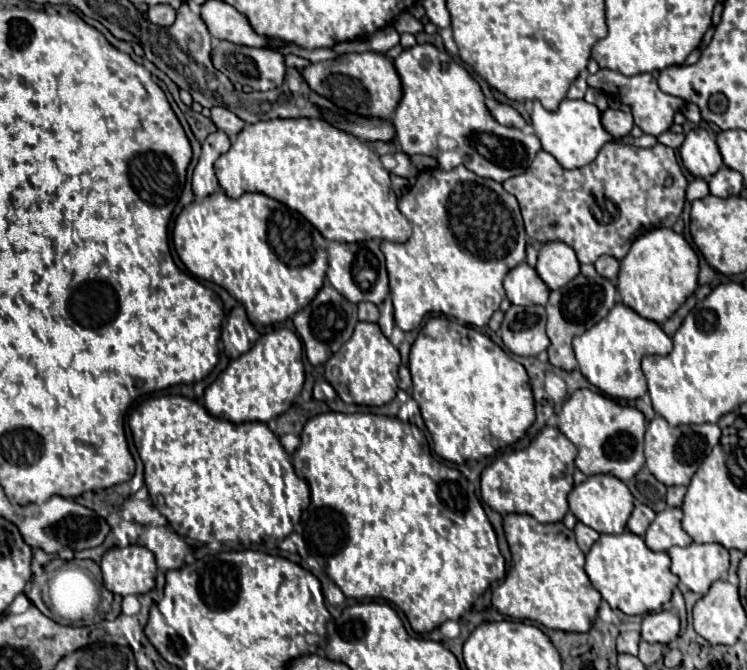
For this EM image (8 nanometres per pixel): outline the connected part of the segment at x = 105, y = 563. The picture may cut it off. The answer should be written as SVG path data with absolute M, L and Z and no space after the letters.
M125 546L109 548L101 558L103 586L109 592L127 596L127 594L145 594L155 586L155 558L153 552L143 546Z

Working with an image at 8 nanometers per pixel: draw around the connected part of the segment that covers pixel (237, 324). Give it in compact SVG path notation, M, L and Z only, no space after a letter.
M237 304L228 315L227 322L222 328L221 339L225 352L230 359L236 359L247 352L255 340L259 340L259 332L247 320L245 308Z

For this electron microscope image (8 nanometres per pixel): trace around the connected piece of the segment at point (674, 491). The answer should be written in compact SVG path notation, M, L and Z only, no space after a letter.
M669 486L669 488L667 488L667 504L679 508L681 502L683 502L685 490L687 490L685 486Z

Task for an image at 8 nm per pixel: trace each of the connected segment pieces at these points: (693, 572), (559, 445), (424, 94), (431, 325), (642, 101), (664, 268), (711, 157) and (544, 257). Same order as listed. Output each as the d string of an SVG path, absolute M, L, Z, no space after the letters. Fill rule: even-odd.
M691 542L689 546L681 548L681 546L671 546L667 550L667 554L671 556L671 572L679 576L679 580L693 592L705 594L709 590L709 586L723 578L725 572L729 570L729 550L723 548L721 544L697 544Z
M545 426L527 448L511 450L501 454L493 464L489 464L481 474L481 498L487 506L499 514L519 512L531 514L543 524L561 522L567 508L567 494L573 488L575 472L575 444L559 432L559 428Z
M415 44L403 50L393 66L401 78L403 96L397 104L393 124L397 130L397 144L409 156L427 154L437 158L443 170L465 166L477 176L503 182L511 176L523 174L535 154L541 150L539 138L535 134L525 134L515 128L501 126L487 110L483 102L483 92L479 84L469 76L469 72L459 66L445 50L433 44ZM449 138L457 146L453 150L443 150L441 140Z
M435 316L435 318L429 318L425 322L425 326L421 328L419 336L415 338L413 346L411 346L411 352L409 352L409 370L411 370L411 376L413 376L413 398L415 402L419 404L421 408L421 416L425 420L425 426L433 438L433 450L443 458L443 460L449 460L449 462L455 462L455 464L463 464L465 460L479 460L479 458L485 458L485 456L491 456L495 454L497 450L501 448L507 448L511 446L513 442L517 442L525 432L527 428L533 424L535 420L535 406L533 406L533 394L531 394L531 384L529 384L529 376L525 372L525 368L513 360L511 356L507 356L489 336L473 330L471 326L463 326L459 324L455 318L449 318L449 316Z
M599 70L597 74L593 74L593 76L587 78L587 84L593 86L593 88L597 88L597 90L601 90L601 92L605 92L605 94L619 94L621 100L623 100L623 104L629 104L629 100L635 100L631 104L631 112L633 112L635 124L645 134L659 136L661 132L665 132L673 124L673 114L675 114L675 102L673 100L679 100L679 98L661 92L659 86L657 86L657 80L651 74L623 76L621 72L615 72L615 70Z
M655 228L655 230L645 232L643 236L639 236L631 244L629 254L621 260L617 292L619 292L619 296L623 296L623 304L633 308L639 316L649 318L657 324L663 324L687 300L687 296L691 296L695 292L697 276L699 276L699 256L691 248L691 244L681 234L673 232L671 228Z
M693 128L687 132L681 146L681 160L683 166L697 178L709 178L723 166L719 146L705 128Z
M545 242L539 248L535 270L547 284L547 288L555 290L579 274L579 260L573 248L565 242Z

